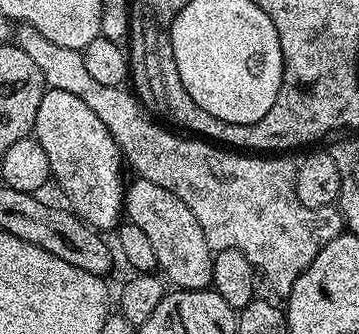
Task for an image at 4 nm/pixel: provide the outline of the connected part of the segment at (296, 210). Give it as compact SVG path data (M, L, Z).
M23 24L17 26L16 44L36 62L36 67L40 67L49 88L72 91L76 99L84 99L84 103L88 103L88 108L94 112L96 119L100 119L100 123L104 123L104 127L112 135L125 164L129 168L131 165L137 176L152 183L160 183L160 187L172 191L186 204L188 211L196 215L196 223L200 223L204 239L208 239L208 247L212 251L239 249L254 265L261 280L263 277L270 284L272 292L290 294L296 279L310 266L312 259L316 259L324 246L332 243L332 239L343 232L341 211L337 207L329 205L313 209L304 207L304 203L296 199L296 165L293 160L285 161L282 158L285 156L282 155L243 155L238 151L227 151L206 139L191 139L186 135L177 137L176 134L153 125L154 121L148 116L143 104L129 88L121 85L104 87L104 83L92 79L92 74L84 67L80 49L59 47L57 43L52 43L52 39L44 39L40 31Z

